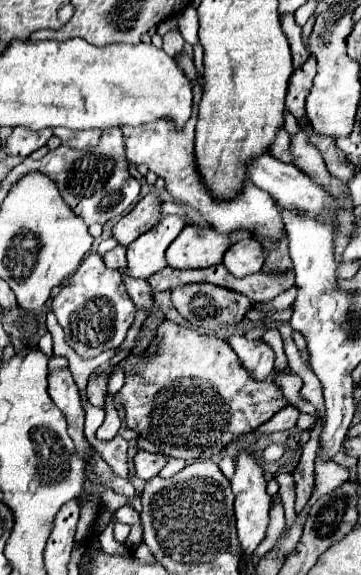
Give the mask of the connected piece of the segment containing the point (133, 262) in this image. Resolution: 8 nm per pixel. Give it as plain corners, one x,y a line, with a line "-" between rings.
177,214
163,216
151,230
143,232
127,246
127,272
135,278
149,278
167,266
165,250
185,228

